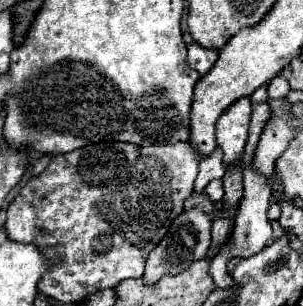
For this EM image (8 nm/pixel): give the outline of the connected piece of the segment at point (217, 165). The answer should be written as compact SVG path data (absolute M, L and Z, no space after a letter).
M216 149L210 157L204 157L200 161L200 173L196 177L194 191L202 193L212 179L222 179L224 173L226 173L226 169L224 169L224 161L222 161L222 153L220 153L220 149Z

